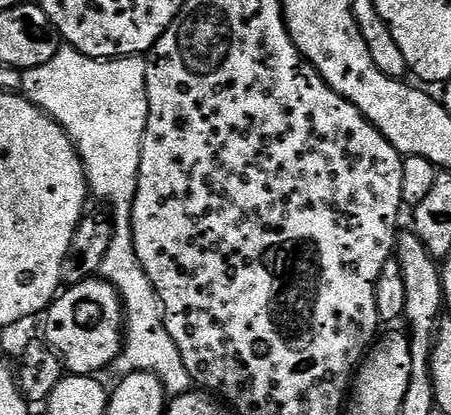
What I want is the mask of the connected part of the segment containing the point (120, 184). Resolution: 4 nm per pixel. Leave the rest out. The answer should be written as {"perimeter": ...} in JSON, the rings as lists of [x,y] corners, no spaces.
{"perimeter":[[[60,46],[53,61],[45,61],[45,65],[37,65],[37,69],[22,72],[22,94],[31,103],[35,103],[50,119],[55,119],[65,129],[67,136],[75,143],[83,162],[83,171],[87,175],[87,186],[90,194],[99,199],[107,199],[106,206],[115,224],[115,236],[109,245],[109,253],[105,253],[105,261],[101,265],[99,275],[115,286],[119,299],[123,303],[125,316],[125,338],[123,349],[116,357],[113,367],[119,370],[120,376],[130,371],[152,371],[163,382],[168,396],[176,397],[192,390],[193,384],[185,369],[185,361],[181,361],[181,353],[177,345],[173,345],[173,337],[163,324],[163,306],[159,303],[157,293],[145,273],[141,269],[141,261],[137,261],[137,253],[133,245],[131,232],[131,210],[137,193],[139,166],[141,165],[141,145],[145,137],[145,125],[149,117],[149,97],[147,96],[147,65],[142,58],[126,59],[94,59],[85,57],[80,51],[69,46]]]}

